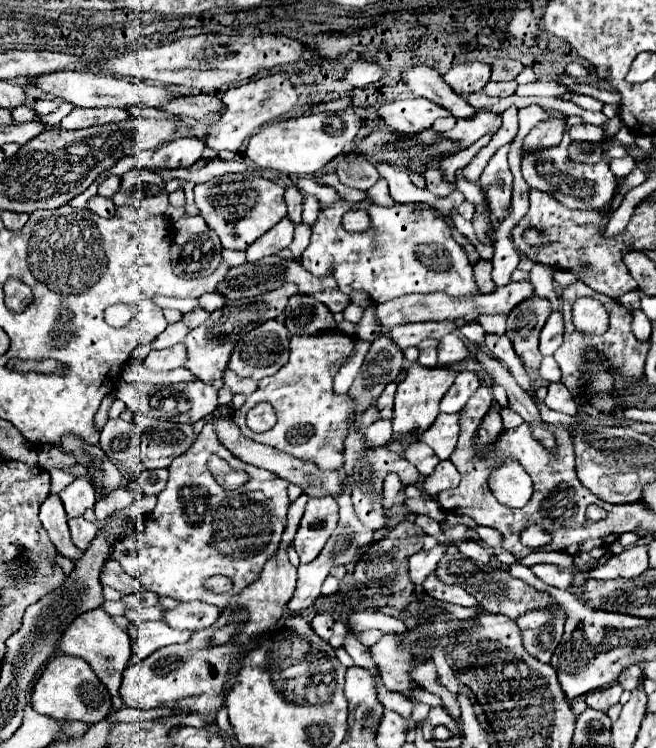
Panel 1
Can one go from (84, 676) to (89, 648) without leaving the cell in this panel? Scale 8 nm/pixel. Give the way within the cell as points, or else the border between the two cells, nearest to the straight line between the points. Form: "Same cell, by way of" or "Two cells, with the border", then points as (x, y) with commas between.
Two cells, with the border (58, 653), (82, 658), (90, 665), (96, 677), (102, 681), (110, 692), (112, 711)

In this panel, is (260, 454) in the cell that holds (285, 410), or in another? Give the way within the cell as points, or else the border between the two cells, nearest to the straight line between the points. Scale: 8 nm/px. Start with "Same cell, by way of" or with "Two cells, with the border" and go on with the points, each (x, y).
Two cells, with the border (234, 421), (248, 439), (252, 439), (256, 443), (269, 445), (271, 448), (278, 449), (278, 451), (289, 453), (294, 457), (300, 458), (302, 461)

